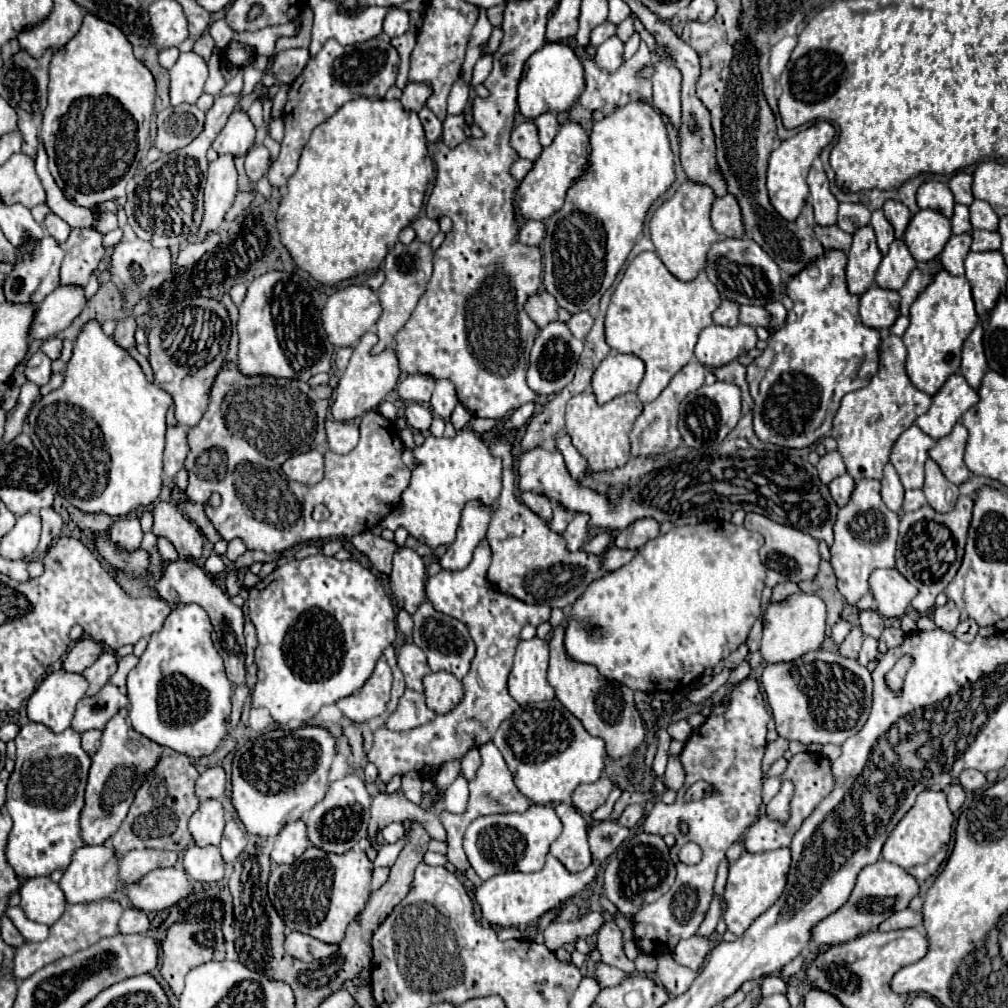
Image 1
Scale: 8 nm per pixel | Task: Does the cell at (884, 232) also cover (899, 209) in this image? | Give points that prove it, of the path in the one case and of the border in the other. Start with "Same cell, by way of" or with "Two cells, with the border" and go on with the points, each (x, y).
Two cells, with the border (882, 209), (884, 211), (885, 217), (887, 218), (887, 221), (889, 221), (889, 223), (891, 223), (891, 225), (893, 226), (895, 239)

